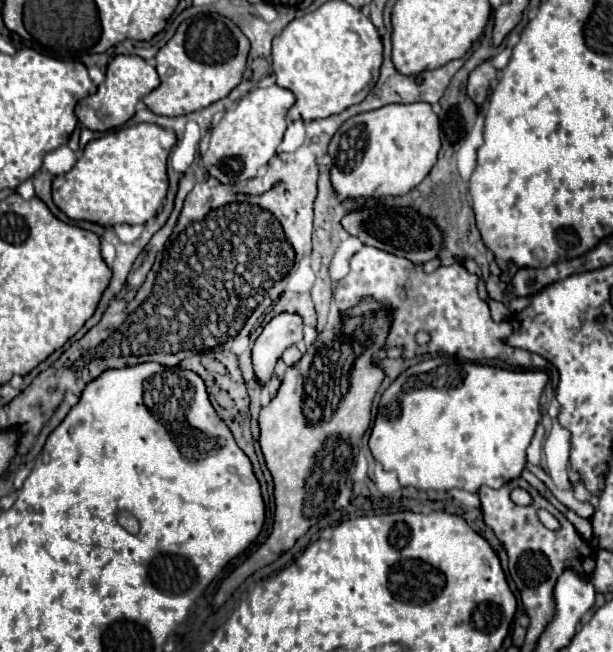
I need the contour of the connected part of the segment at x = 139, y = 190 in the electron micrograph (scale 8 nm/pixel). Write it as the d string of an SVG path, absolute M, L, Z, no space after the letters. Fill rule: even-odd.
M146 122L90 140L76 166L64 176L54 178L54 204L72 220L88 220L102 226L144 224L156 214L166 196L166 160L174 144L176 134L172 130Z

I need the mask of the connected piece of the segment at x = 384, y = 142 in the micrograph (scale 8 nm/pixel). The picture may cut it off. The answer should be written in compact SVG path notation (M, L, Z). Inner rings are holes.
M388 104L346 120L332 136L330 180L336 200L402 196L416 188L436 164L440 150L438 116L430 104Z

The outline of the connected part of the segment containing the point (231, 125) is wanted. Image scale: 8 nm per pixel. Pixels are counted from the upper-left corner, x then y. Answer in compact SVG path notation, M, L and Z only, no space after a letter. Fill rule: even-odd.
M280 86L256 88L238 106L222 116L222 120L212 128L212 138L206 154L202 154L202 164L208 168L208 176L214 176L222 184L232 184L240 176L254 178L258 168L268 164L276 154L278 144L286 132L286 114L294 104L294 94Z

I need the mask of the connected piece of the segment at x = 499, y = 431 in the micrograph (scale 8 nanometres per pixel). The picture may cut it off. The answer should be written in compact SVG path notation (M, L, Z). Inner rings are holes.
M442 356L424 360L400 374L382 394L380 410L368 440L372 456L384 470L394 470L404 488L462 488L468 492L478 492L482 486L502 488L518 478L526 466L526 448L540 420L540 396L548 381L549 376L542 370L514 372L472 362L458 364L454 358L448 358L446 364Z

